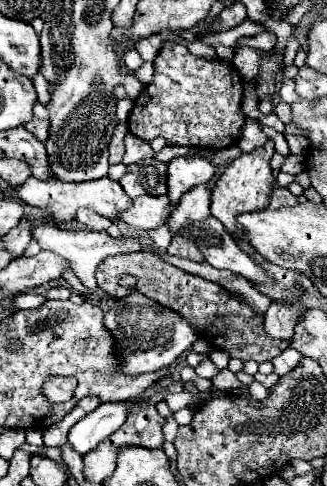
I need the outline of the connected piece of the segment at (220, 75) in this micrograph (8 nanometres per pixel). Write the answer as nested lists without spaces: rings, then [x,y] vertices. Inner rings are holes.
[[[166,41],[158,57],[154,59],[154,67],[156,71],[154,71],[152,83],[148,83],[142,89],[128,117],[128,129],[132,135],[144,141],[152,141],[154,137],[164,137],[166,145],[192,145],[192,147],[210,149],[210,151],[226,149],[240,141],[240,133],[246,123],[246,115],[242,113],[244,87],[242,87],[240,73],[232,67],[232,63],[220,61],[220,59],[208,61],[208,59],[196,57],[186,49],[184,43]]]

